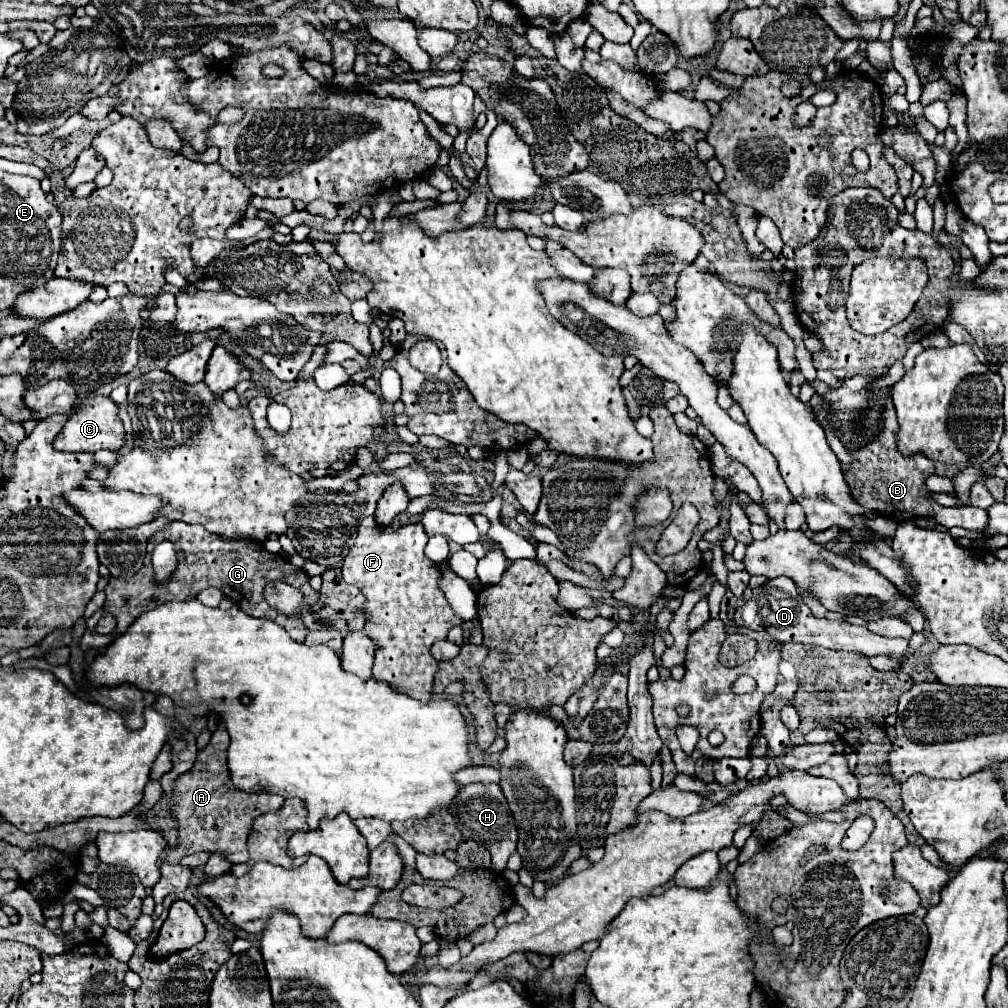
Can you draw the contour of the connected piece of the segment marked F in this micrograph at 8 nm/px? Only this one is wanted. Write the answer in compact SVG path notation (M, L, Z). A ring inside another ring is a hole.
M366 517L358 525L358 537L350 553L344 557L342 565L342 577L346 583L356 585L364 597L364 615L366 615L366 627L364 633L374 641L376 645L376 661L374 661L374 679L386 681L394 685L396 689L408 693L414 699L432 699L432 685L434 675L438 673L438 661L430 655L432 643L446 639L450 627L460 625L462 619L452 611L448 605L444 591L438 587L440 571L438 567L426 557L424 547L428 543L428 533L422 523L416 525L402 525L398 529L386 527L378 529L372 517Z

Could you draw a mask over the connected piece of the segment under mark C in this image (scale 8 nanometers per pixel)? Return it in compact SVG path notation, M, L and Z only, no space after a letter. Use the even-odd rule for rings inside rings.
M104 395L82 399L76 411L66 421L64 429L54 439L54 447L58 451L72 451L72 453L74 451L100 451L100 449L118 451L126 443L126 433L122 427L122 419L118 417L118 409L120 407L110 397L104 397Z

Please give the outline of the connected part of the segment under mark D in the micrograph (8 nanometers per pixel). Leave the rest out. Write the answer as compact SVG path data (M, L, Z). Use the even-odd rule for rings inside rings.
M776 577L766 581L764 585L754 589L754 595L736 609L734 621L740 627L754 629L754 631L766 631L772 639L778 643L806 643L806 645L820 645L826 649L844 649L844 651L858 651L864 653L866 657L876 657L876 655L896 655L902 659L908 651L906 639L890 639L872 633L866 627L850 625L846 621L828 621L828 619L816 619L806 603L800 597L800 589L796 587L794 581L788 577Z

